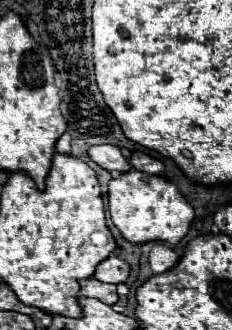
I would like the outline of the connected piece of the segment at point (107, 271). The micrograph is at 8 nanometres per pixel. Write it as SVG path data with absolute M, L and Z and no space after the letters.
M110 255L108 259L104 259L98 267L96 267L96 273L94 277L98 281L106 281L106 283L124 283L128 279L128 273L130 273L130 267L126 261Z

